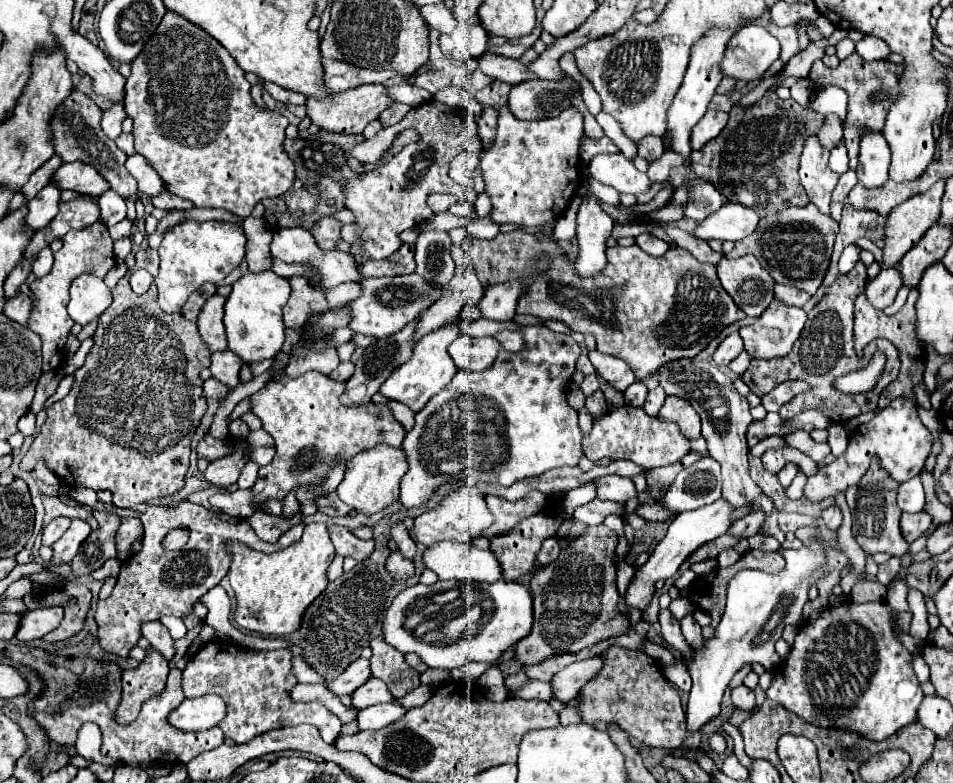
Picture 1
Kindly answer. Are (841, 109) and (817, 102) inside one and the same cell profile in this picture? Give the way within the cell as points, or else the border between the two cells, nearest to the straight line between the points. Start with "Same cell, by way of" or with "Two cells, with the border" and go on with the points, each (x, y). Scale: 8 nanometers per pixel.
Same cell, by way of (829, 102)

